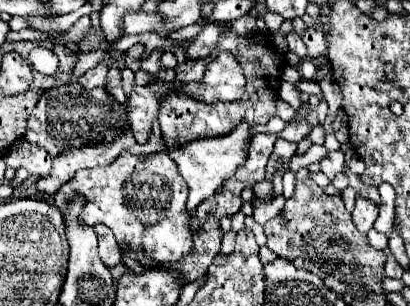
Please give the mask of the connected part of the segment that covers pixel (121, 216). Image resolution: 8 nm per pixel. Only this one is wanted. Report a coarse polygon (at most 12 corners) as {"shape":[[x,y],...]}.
{"shape":[[121,153],[55,195],[157,263],[189,255],[187,189],[167,153]]}

